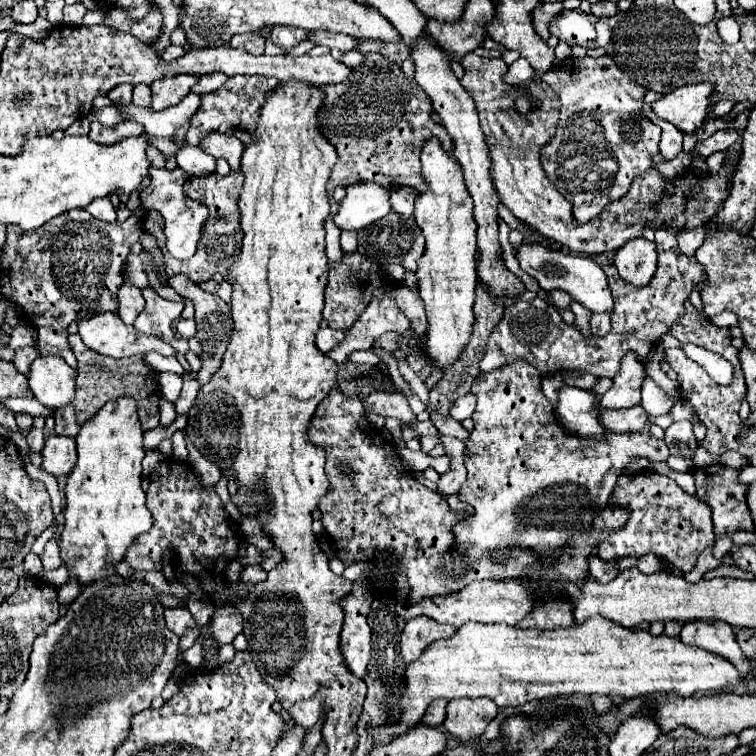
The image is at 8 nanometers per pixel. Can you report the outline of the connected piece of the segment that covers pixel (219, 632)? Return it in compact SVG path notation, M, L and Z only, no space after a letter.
M229 607L215 609L211 617L211 631L213 631L213 639L219 645L233 643L235 635L243 631L243 619L235 609L229 609Z

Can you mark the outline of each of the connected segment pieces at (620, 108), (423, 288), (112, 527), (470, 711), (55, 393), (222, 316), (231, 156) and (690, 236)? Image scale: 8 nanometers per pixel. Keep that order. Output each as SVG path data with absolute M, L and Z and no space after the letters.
M607 55L599 59L585 57L583 61L571 59L547 71L541 79L561 101L557 135L541 149L541 163L549 181L571 201L573 219L585 225L605 205L621 199L633 179L653 165L651 157L659 153L655 125L639 109L639 97L645 95L645 87L629 79Z
M435 137L423 145L421 171L427 191L415 201L415 221L425 235L427 247L423 257L417 261L415 275L429 323L425 353L437 371L445 371L449 365L461 359L461 351L465 351L473 331L473 303L477 289L477 225L473 219L473 199L467 193L461 165L449 151L441 147L441 141L435 141Z
M115 399L105 403L95 417L87 419L77 435L77 465L69 475L65 495L65 527L61 533L61 559L69 567L69 573L79 579L81 585L87 585L95 579L103 579L115 573L115 563L123 559L131 541L149 531L151 513L145 507L145 491L141 489L141 461L145 457L143 447L143 427L137 415L137 401L135 399Z
M451 699L443 727L467 741L485 733L485 727L497 715L497 705L491 699Z
M37 357L29 367L29 387L35 399L51 409L65 407L75 395L77 371L61 357Z
M173 275L169 279L169 285L181 295L181 297L187 297L193 301L195 305L195 321L197 321L197 335L195 339L203 345L203 353L199 355L201 359L201 369L197 371L197 381L199 385L205 385L209 383L209 379L217 373L217 367L221 367L221 359L225 355L225 349L227 349L227 343L231 339L231 331L233 331L233 319L231 319L231 307L223 301L223 299L217 299L217 295L211 295L211 293L205 293L201 291L193 281L189 281L185 275Z
M211 131L205 135L205 139L201 139L199 145L205 153L213 155L213 157L223 157L227 159L231 171L239 171L241 165L241 153L245 149L245 145L229 133L219 133L219 131Z
M703 223L701 227L695 227L695 229L679 231L679 233L677 233L677 241L679 241L681 253L693 255L693 253L703 245L705 235L707 235L707 223Z

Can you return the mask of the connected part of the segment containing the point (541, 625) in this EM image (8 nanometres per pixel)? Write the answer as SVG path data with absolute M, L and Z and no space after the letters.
M549 599L533 609L531 615L527 615L519 627L535 627L535 629L553 629L553 627L569 627L573 625L573 613L571 603L565 599Z

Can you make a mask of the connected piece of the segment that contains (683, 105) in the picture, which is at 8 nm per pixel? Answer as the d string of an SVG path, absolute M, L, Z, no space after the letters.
M711 83L685 85L665 93L651 107L653 107L653 113L677 125L681 131L695 133L707 117L707 109L711 105L709 101L711 93L713 93Z

